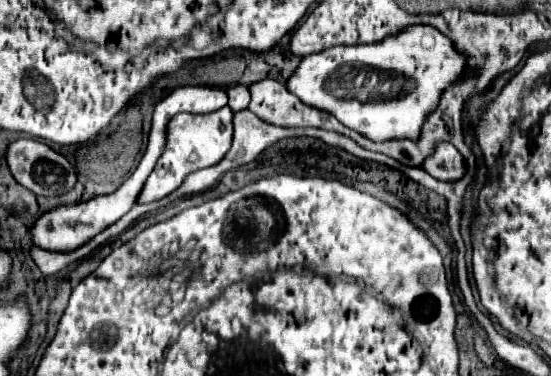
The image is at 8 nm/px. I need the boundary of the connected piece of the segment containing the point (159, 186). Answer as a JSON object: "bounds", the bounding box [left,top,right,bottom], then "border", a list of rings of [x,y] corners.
{"bounds":[138,106,234,204],"border":[[[228,106],[220,108],[218,112],[206,114],[206,116],[178,114],[170,122],[170,128],[168,128],[170,144],[166,142],[164,154],[160,156],[154,172],[150,174],[138,202],[148,204],[148,202],[154,202],[154,200],[160,200],[160,198],[168,196],[170,192],[174,192],[184,182],[184,178],[188,174],[192,174],[196,170],[202,170],[202,168],[216,166],[228,154],[228,150],[232,146],[232,118],[234,118],[234,112]]]}

